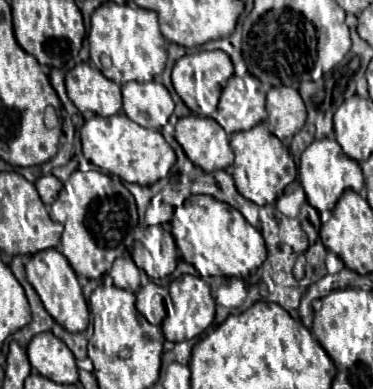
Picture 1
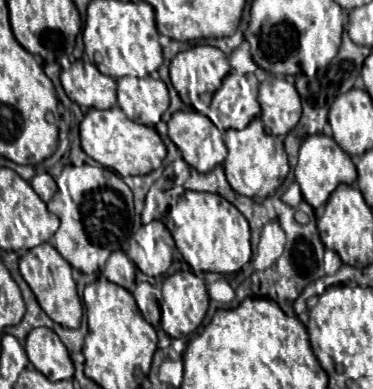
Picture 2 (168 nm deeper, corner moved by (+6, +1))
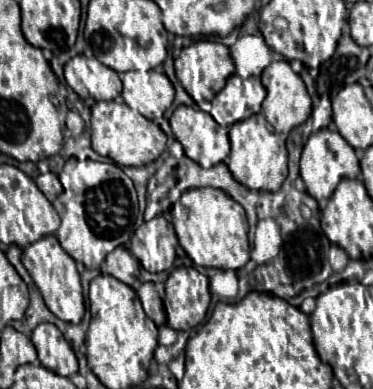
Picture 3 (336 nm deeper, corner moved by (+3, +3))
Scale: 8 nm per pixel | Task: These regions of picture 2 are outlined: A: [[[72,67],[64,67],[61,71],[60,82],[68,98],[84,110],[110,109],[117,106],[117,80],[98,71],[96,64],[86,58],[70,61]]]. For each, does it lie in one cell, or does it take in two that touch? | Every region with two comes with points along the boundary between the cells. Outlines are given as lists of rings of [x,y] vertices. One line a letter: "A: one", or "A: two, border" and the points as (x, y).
A: one

